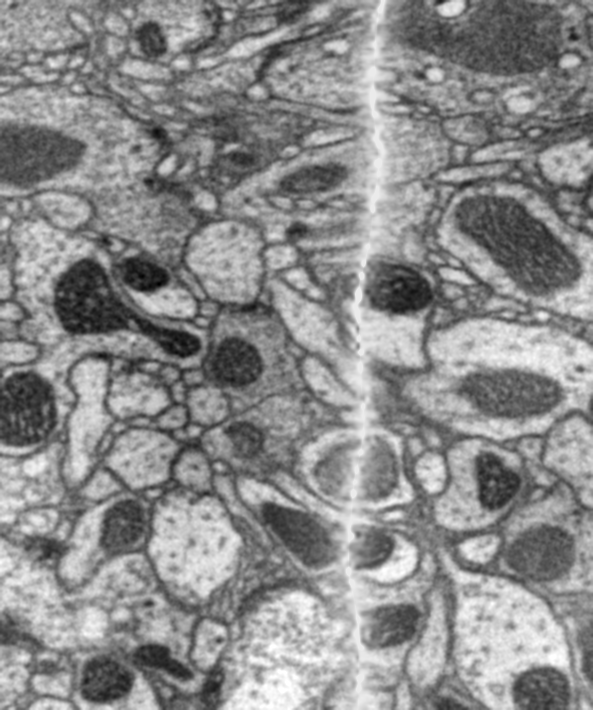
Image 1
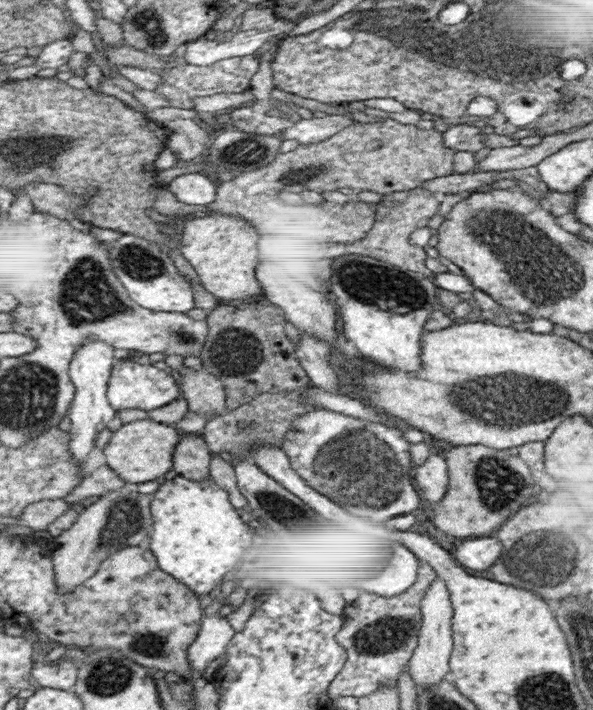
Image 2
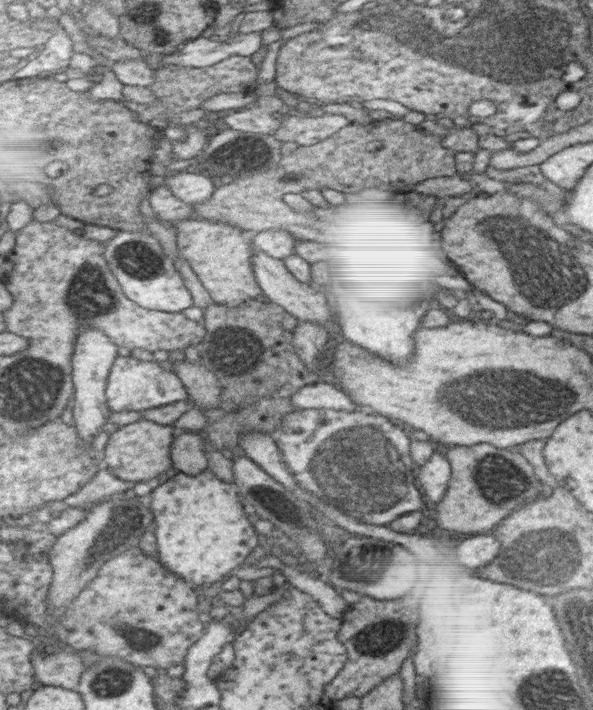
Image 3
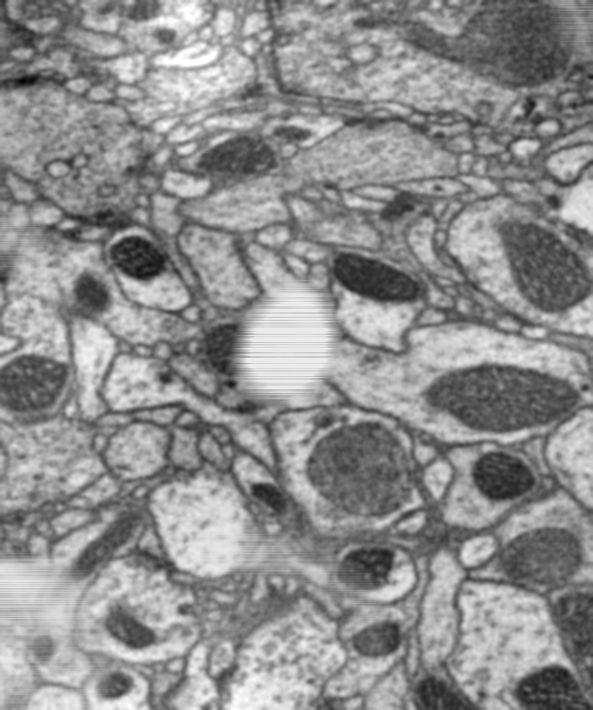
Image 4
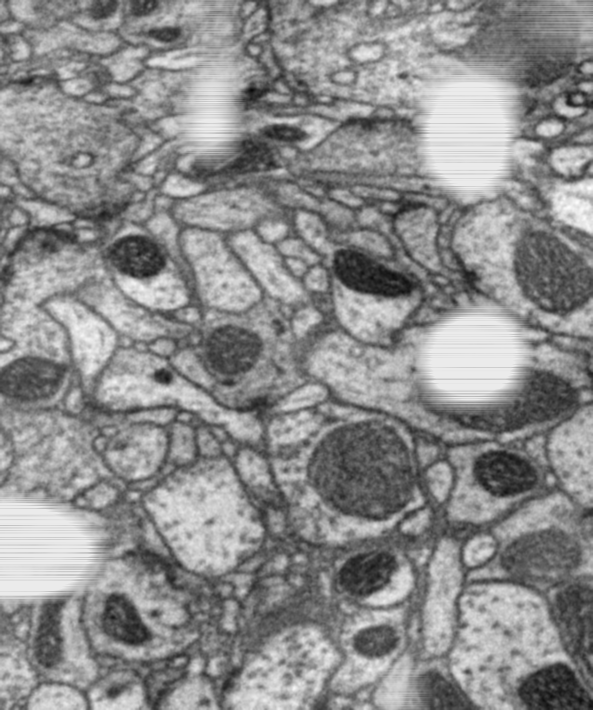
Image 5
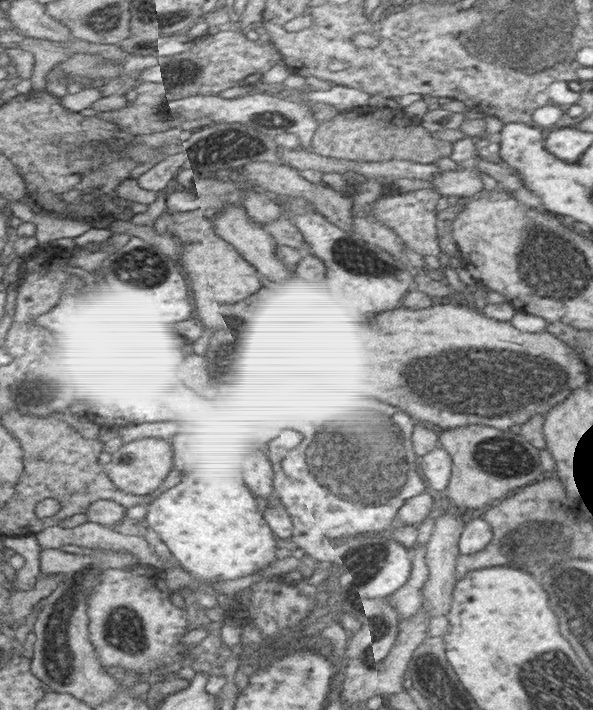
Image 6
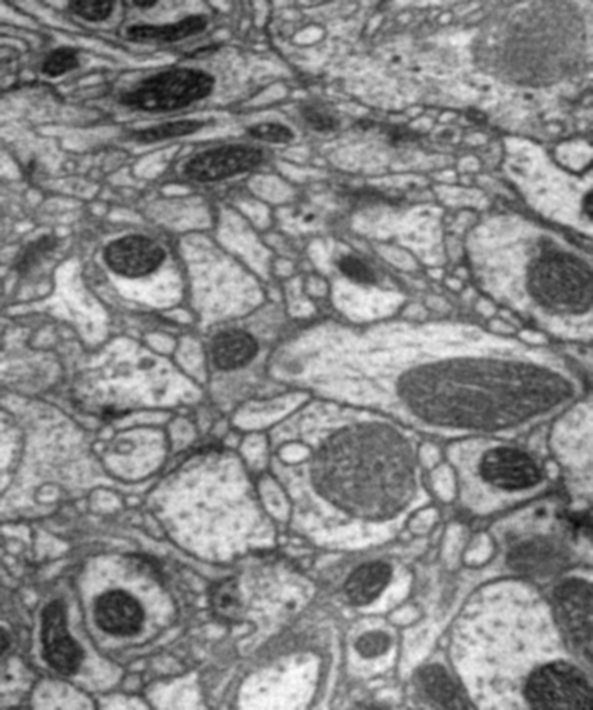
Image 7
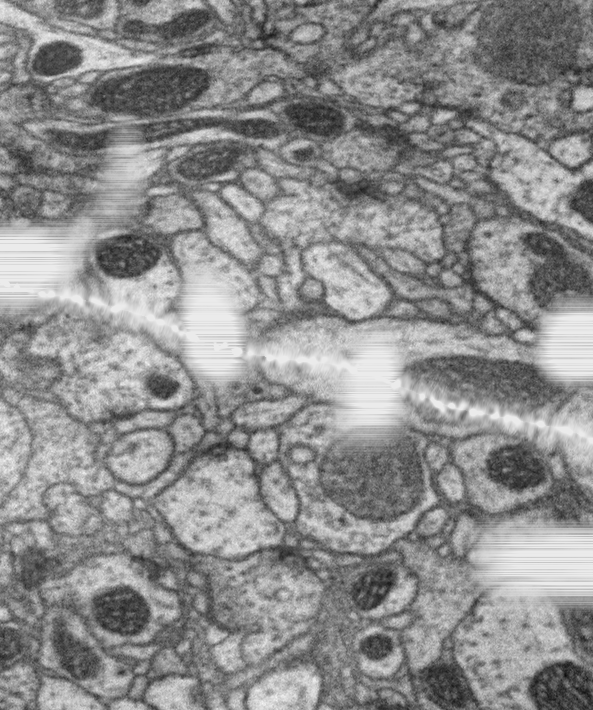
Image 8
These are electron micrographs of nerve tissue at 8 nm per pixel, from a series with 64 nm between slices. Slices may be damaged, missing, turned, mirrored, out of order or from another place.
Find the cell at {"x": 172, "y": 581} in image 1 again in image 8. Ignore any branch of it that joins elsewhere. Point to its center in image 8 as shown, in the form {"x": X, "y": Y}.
{"x": 215, "y": 509}

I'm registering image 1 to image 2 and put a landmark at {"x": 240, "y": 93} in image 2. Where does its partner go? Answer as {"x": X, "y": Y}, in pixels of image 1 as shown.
{"x": 240, "y": 100}

